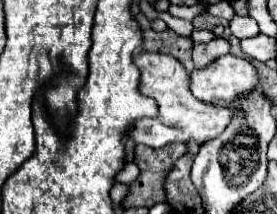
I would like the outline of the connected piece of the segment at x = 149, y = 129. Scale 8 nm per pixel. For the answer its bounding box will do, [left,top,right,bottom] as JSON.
[128,52,230,148]

